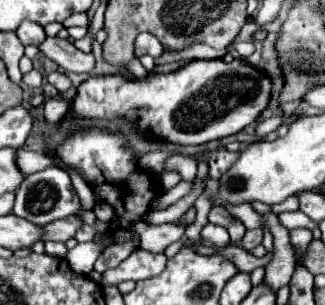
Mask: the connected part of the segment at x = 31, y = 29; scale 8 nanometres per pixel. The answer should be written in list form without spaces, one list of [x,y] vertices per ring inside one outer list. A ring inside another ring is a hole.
[[[24,22],[22,26],[18,26],[16,36],[20,38],[20,42],[22,42],[24,46],[28,46],[28,44],[40,46],[40,42],[44,42],[44,38],[46,38],[44,28],[42,28],[42,26],[36,26],[34,22]]]

